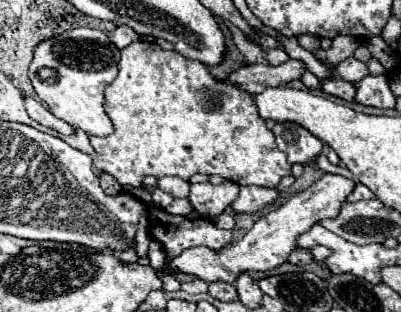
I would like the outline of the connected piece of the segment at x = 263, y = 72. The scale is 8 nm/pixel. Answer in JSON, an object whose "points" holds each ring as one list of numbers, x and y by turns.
{"points":[[290,59,284,65,270,67,270,65,242,65,238,71,232,71,228,75,228,83,236,85,238,89,258,95,266,87,278,87,286,85,288,81,298,79,304,73,304,63]]}

